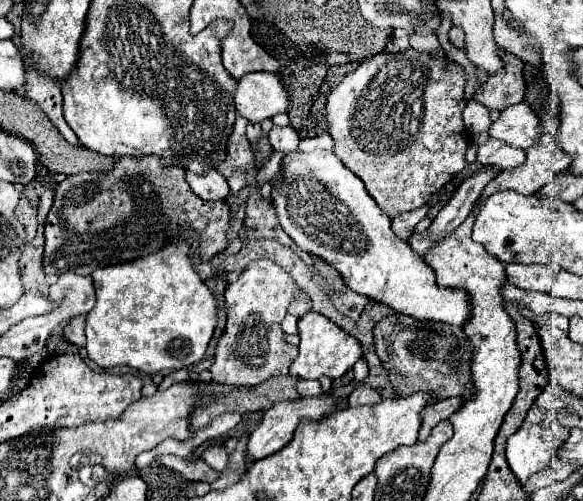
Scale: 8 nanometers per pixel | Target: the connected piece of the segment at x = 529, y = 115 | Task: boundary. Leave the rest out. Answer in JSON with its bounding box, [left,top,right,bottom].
[489,103,541,149]

